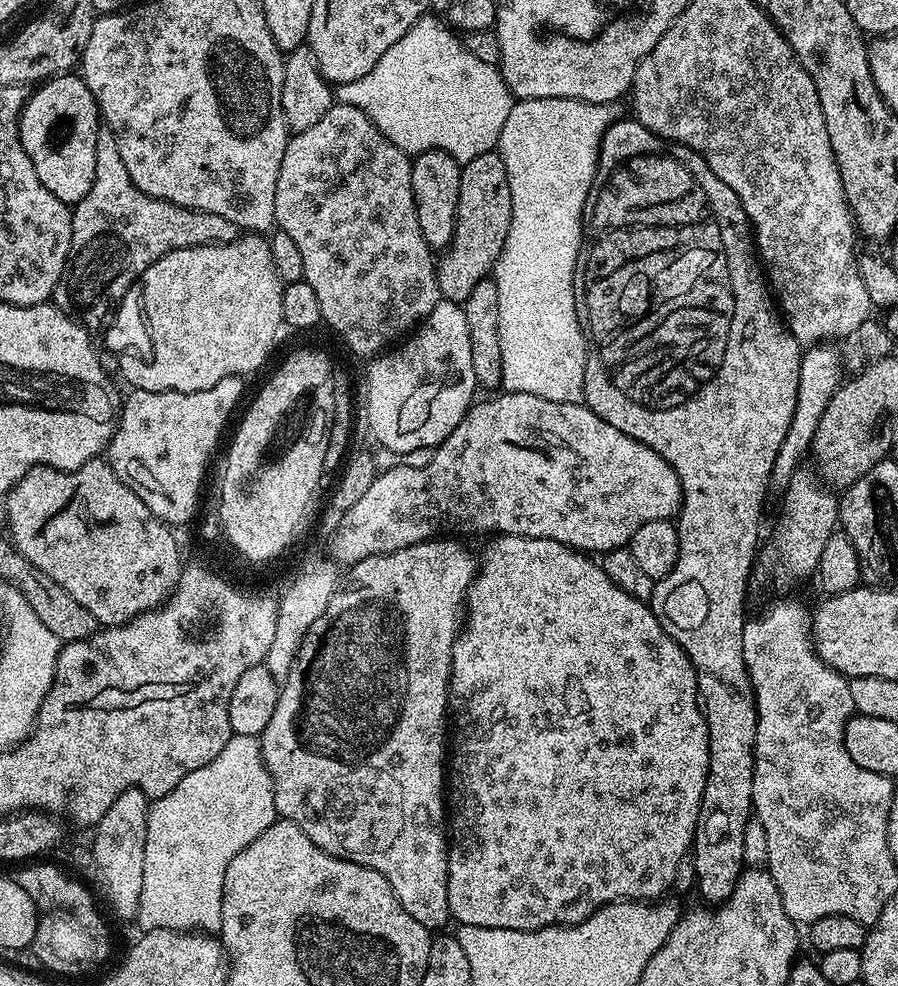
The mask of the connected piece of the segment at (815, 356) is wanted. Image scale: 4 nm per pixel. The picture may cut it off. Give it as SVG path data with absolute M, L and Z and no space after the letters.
M812 346L800 357L800 373L798 374L798 398L794 406L794 418L790 422L790 430L786 430L786 438L774 458L769 487L783 489L796 469L805 463L804 455L809 455L812 439L818 429L819 419L831 402L832 395L839 390L842 383L840 377L840 352L836 346Z

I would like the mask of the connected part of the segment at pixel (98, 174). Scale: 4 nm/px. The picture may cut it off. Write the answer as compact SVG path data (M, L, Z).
M101 130L98 134L98 146L94 150L94 182L90 186L90 194L74 205L71 214L72 245L66 266L58 278L56 289L52 291L51 303L61 308L67 316L79 320L89 330L103 329L126 290L133 287L143 277L145 270L167 252L207 244L228 244L238 236L236 225L219 214L183 208L138 190L138 186L134 186L130 180L130 174L126 174L126 165L122 162L122 154L118 154L118 142L114 134L107 130Z

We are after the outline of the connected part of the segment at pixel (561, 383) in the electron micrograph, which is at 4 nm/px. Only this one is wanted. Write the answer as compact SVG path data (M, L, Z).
M574 98L516 100L502 125L498 151L506 166L512 199L506 242L494 269L498 286L498 334L502 346L504 392L538 394L567 404L583 401L588 346L581 317L576 311L572 283L584 240L588 195L596 177L596 164L600 161L600 143L606 130L621 115L620 106L616 102L595 104Z

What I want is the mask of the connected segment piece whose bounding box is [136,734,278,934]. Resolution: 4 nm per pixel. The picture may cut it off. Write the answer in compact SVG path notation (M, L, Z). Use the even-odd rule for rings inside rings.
M234 734L226 742L222 754L214 758L214 762L198 766L194 774L186 774L186 778L164 796L162 806L149 807L142 898L136 915L141 929L169 928L175 932L203 930L208 934L219 933L226 866L230 866L232 859L246 846L250 846L258 834L276 823L278 813L274 802L275 793L272 775L268 772L260 749L260 738Z

